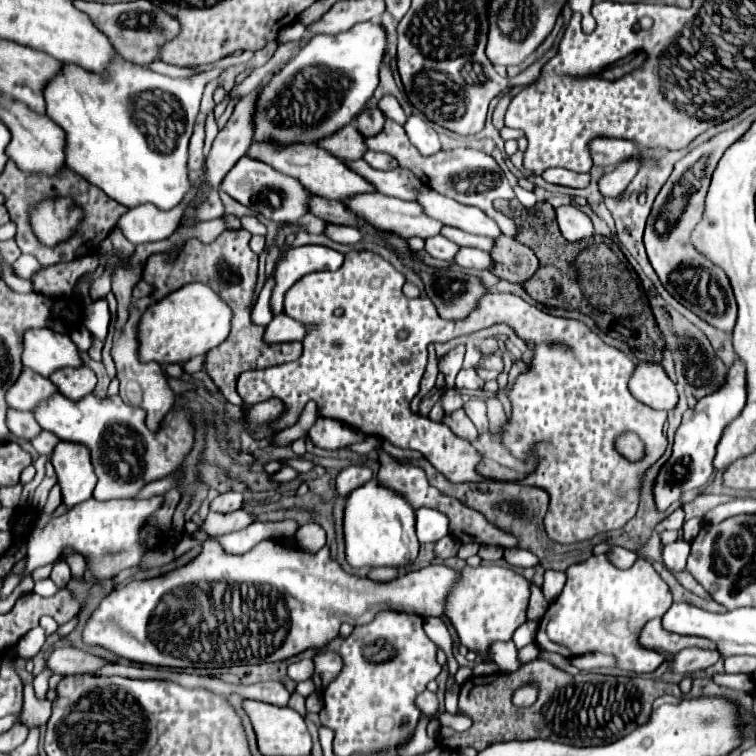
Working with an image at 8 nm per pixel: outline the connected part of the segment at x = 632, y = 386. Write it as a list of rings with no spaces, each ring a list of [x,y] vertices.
[[[642,362],[634,368],[628,390],[634,398],[656,410],[670,410],[678,402],[674,382],[666,376],[664,368],[654,362]]]

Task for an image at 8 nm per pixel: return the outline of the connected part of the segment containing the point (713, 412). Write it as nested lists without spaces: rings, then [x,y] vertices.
[[[736,358],[734,364],[726,372],[726,384],[718,392],[712,392],[710,396],[704,396],[698,400],[698,404],[682,414],[682,424],[676,432],[674,450],[670,460],[662,466],[656,486],[654,486],[654,498],[660,512],[664,512],[672,502],[682,498],[682,494],[690,490],[700,490],[710,480],[714,466],[712,460],[716,456],[716,444],[724,432],[724,428],[742,412],[746,406],[746,378],[742,362]]]

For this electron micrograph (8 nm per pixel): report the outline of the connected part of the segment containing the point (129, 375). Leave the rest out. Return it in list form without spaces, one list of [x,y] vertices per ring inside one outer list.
[[[136,308],[130,310],[130,320],[126,322],[122,336],[114,338],[114,348],[112,348],[112,358],[116,362],[118,370],[118,380],[120,380],[120,396],[126,404],[138,406],[146,410],[146,426],[154,432],[158,432],[162,418],[166,418],[166,412],[172,410],[174,406],[174,392],[170,390],[166,376],[160,368],[160,364],[142,364],[138,360],[138,340],[136,340],[136,324],[140,320],[140,312]]]

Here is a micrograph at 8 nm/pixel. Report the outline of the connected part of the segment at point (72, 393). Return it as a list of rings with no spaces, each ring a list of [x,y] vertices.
[[[60,368],[50,376],[50,382],[58,388],[60,394],[64,394],[70,400],[80,400],[82,396],[90,394],[96,386],[96,374],[88,368]]]

